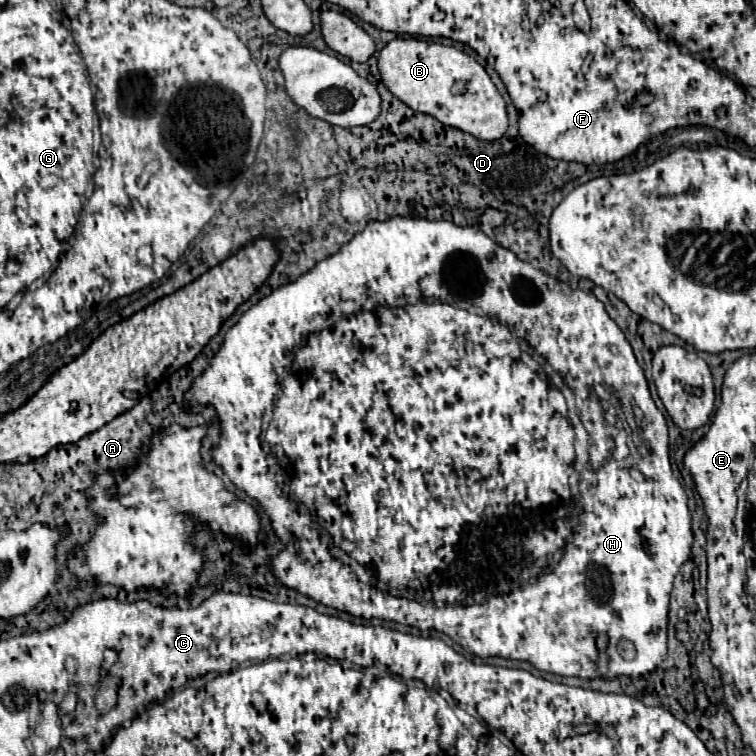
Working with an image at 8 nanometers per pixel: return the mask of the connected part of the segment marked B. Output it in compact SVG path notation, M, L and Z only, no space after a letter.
M417 38L391 40L379 52L379 72L393 96L417 112L435 116L445 126L459 128L479 140L499 140L507 132L509 120L503 96L485 68L455 46Z

